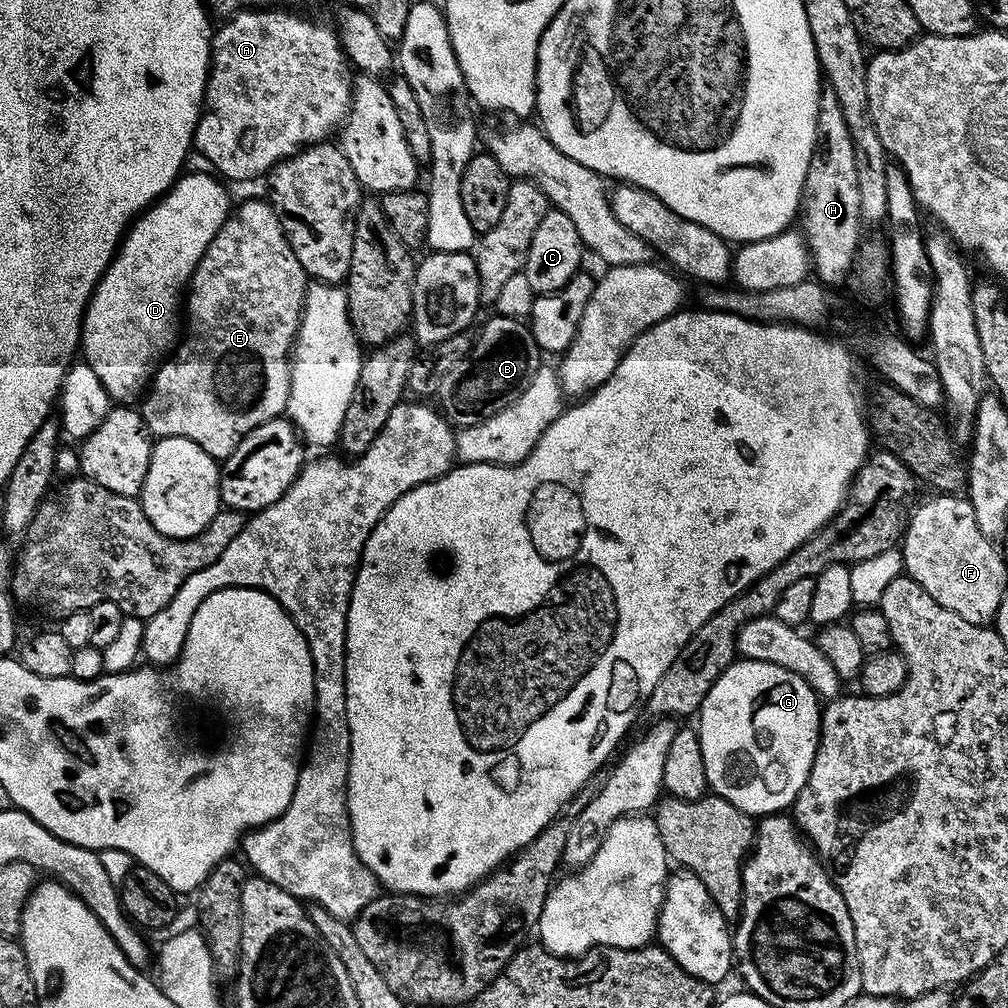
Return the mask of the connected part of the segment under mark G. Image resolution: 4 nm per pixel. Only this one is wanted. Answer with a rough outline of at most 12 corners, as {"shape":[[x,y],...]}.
{"shape":[[737,659],[698,713],[709,789],[791,809],[820,741],[815,690]]}

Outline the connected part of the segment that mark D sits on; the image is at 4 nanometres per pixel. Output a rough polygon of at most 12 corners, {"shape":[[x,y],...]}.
{"shape":[[181,175],[133,219],[84,312],[83,363],[139,401],[230,215]]}

